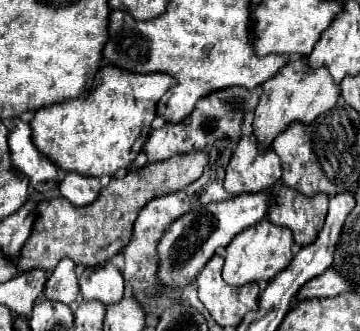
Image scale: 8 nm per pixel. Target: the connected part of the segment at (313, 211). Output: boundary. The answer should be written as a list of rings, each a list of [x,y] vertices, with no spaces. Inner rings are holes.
[[[278,185],[272,189],[268,205],[268,219],[274,225],[282,225],[292,229],[294,241],[298,245],[308,245],[320,233],[326,213],[328,213],[328,197],[324,193],[316,193],[306,197],[288,185]]]

